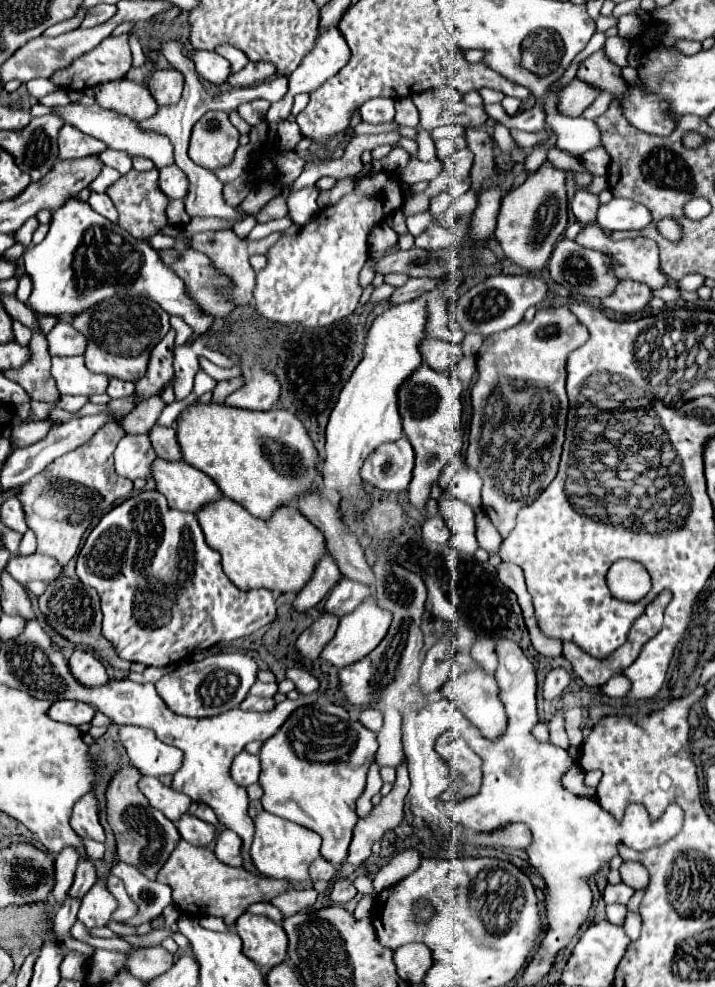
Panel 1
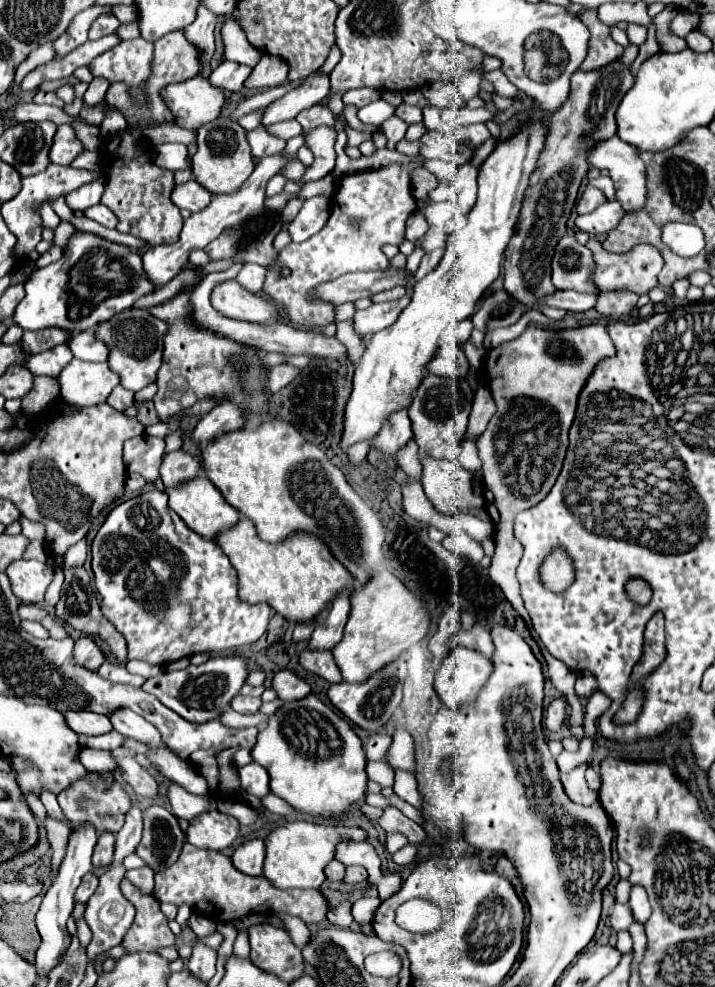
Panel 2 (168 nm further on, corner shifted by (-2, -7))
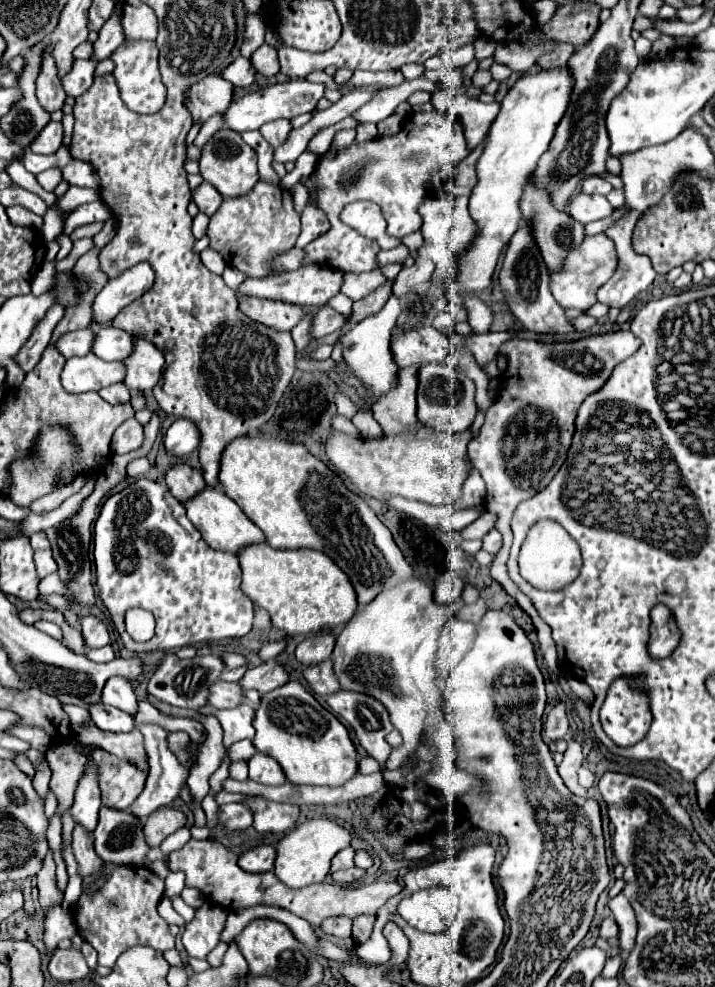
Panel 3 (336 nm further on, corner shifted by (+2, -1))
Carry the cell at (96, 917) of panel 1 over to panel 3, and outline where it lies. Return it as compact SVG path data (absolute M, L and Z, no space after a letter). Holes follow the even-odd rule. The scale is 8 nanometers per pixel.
M140 726L142 734L144 734L144 742L146 742L146 754L148 754L148 762L150 762L150 772L148 772L148 778L146 778L146 784L144 784L144 790L142 794L134 800L134 804L130 806L130 812L140 818L140 820L146 820L150 816L150 812L154 812L156 808L160 806L166 806L170 804L174 798L178 798L178 792L182 788L182 784L186 782L188 778L188 770L184 770L176 756L168 750L166 746L166 736L168 732L158 728L158 726Z

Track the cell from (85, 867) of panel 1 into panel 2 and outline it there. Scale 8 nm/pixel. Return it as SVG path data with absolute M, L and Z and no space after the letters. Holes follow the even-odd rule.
M102 832L98 836L98 844L96 844L94 856L92 856L92 866L94 868L106 866L114 860L114 840L116 840L116 834L112 834L112 832Z

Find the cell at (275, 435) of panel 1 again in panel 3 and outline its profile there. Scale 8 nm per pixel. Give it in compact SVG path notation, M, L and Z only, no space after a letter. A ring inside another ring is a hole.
M246 434L234 438L222 452L220 460L220 484L224 492L244 510L244 514L264 532L266 542L272 548L314 548L328 554L350 578L358 594L358 604L366 606L380 590L396 586L404 578L412 576L410 564L402 558L402 552L392 540L390 530L378 520L374 510L354 492L346 490L342 478L332 472L320 458L308 452L300 442L274 438L272 434Z

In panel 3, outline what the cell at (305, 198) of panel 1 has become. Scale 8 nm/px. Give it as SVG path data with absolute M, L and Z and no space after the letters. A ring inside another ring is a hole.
M310 200L300 214L300 222L302 222L302 232L296 240L296 248L304 248L308 242L312 242L314 238L318 238L320 234L324 234L330 228L326 214Z

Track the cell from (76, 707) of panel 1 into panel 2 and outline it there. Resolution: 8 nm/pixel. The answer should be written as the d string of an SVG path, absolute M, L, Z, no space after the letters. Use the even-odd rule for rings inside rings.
M66 712L64 714L68 720L68 726L76 732L76 734L86 734L86 736L100 736L112 730L112 724L106 716L102 714L94 714L94 712Z

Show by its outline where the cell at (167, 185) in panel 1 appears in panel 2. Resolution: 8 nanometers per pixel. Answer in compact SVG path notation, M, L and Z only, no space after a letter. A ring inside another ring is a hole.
M196 180L180 184L172 192L172 202L178 208L186 208L190 212L204 210L210 204L210 200L212 200L212 194L206 188L202 188Z

